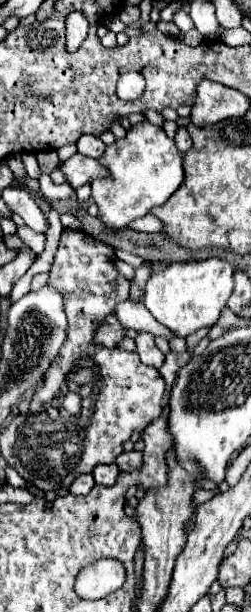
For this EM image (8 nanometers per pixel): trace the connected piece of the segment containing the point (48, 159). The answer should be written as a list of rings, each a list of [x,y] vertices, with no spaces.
[[[50,149],[48,151],[44,151],[44,153],[40,153],[40,157],[36,159],[40,166],[42,173],[50,174],[52,169],[60,163],[60,159],[58,159],[58,153],[54,151],[54,149]]]

